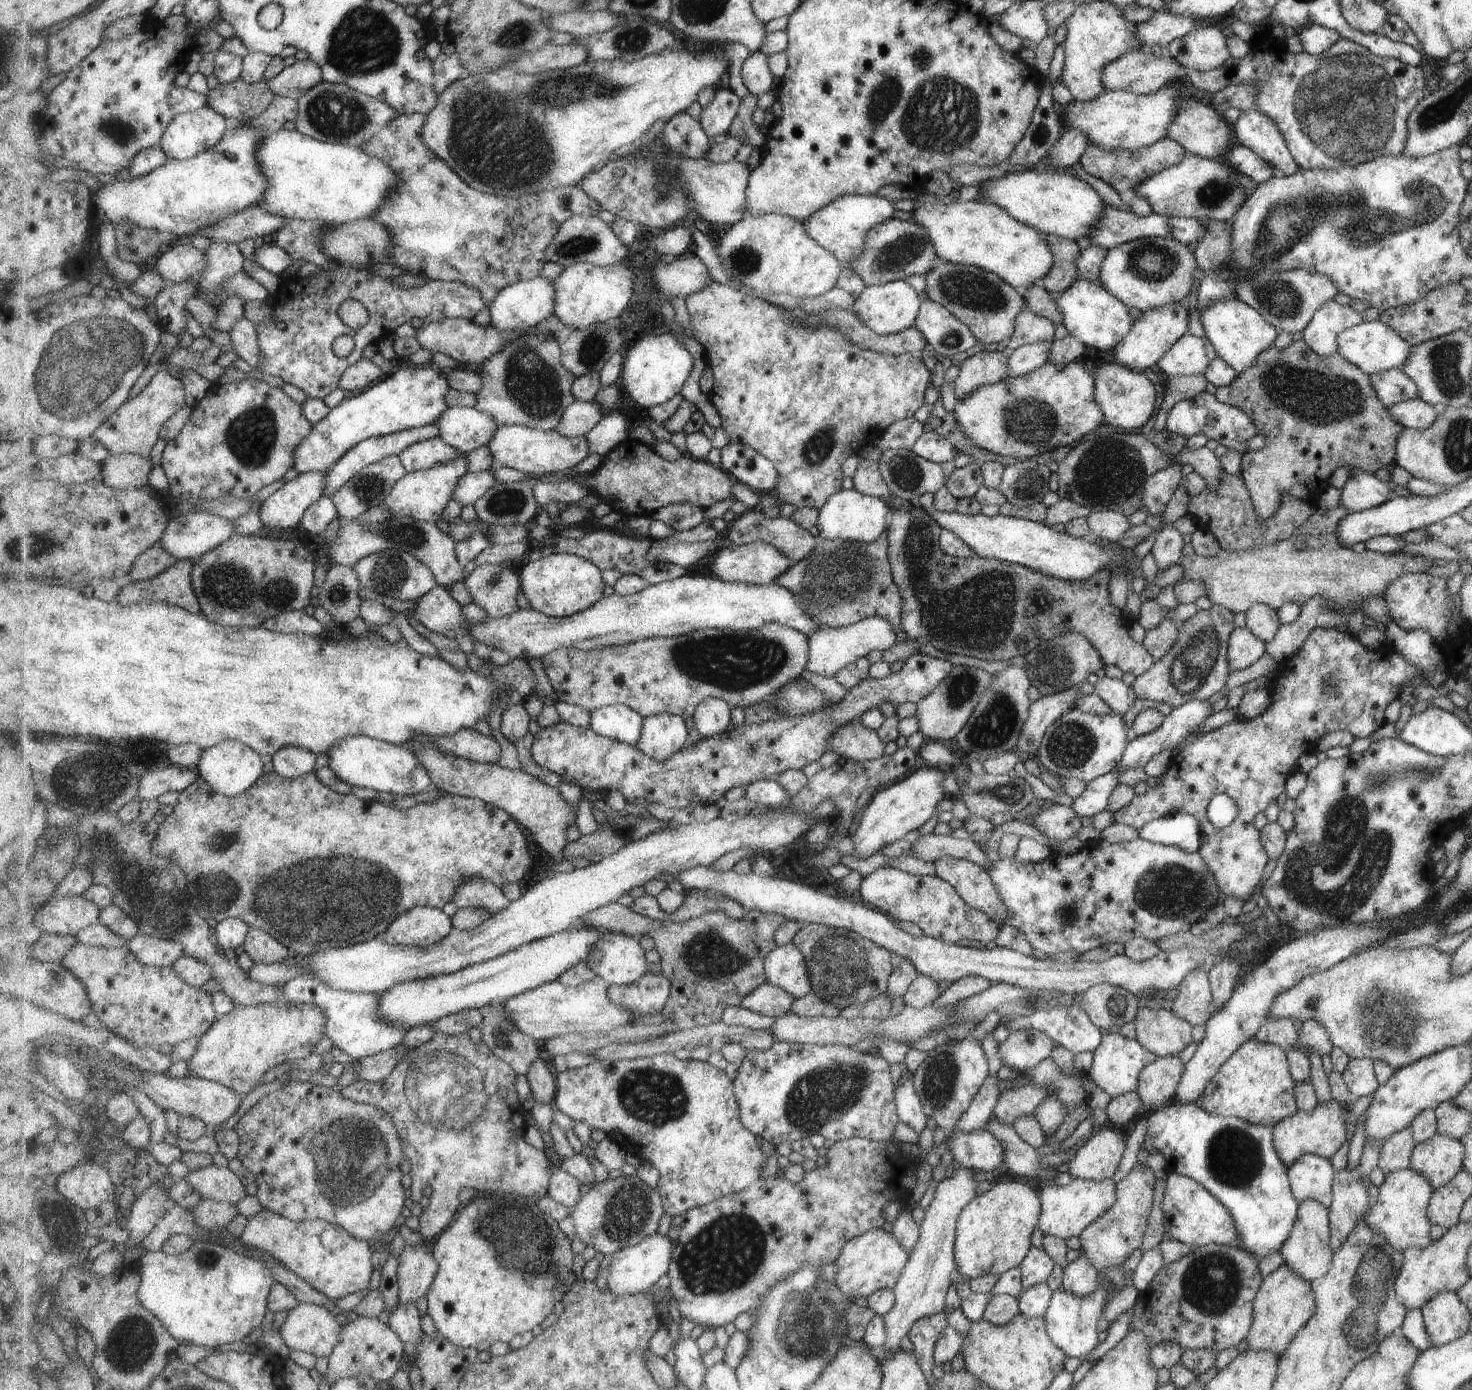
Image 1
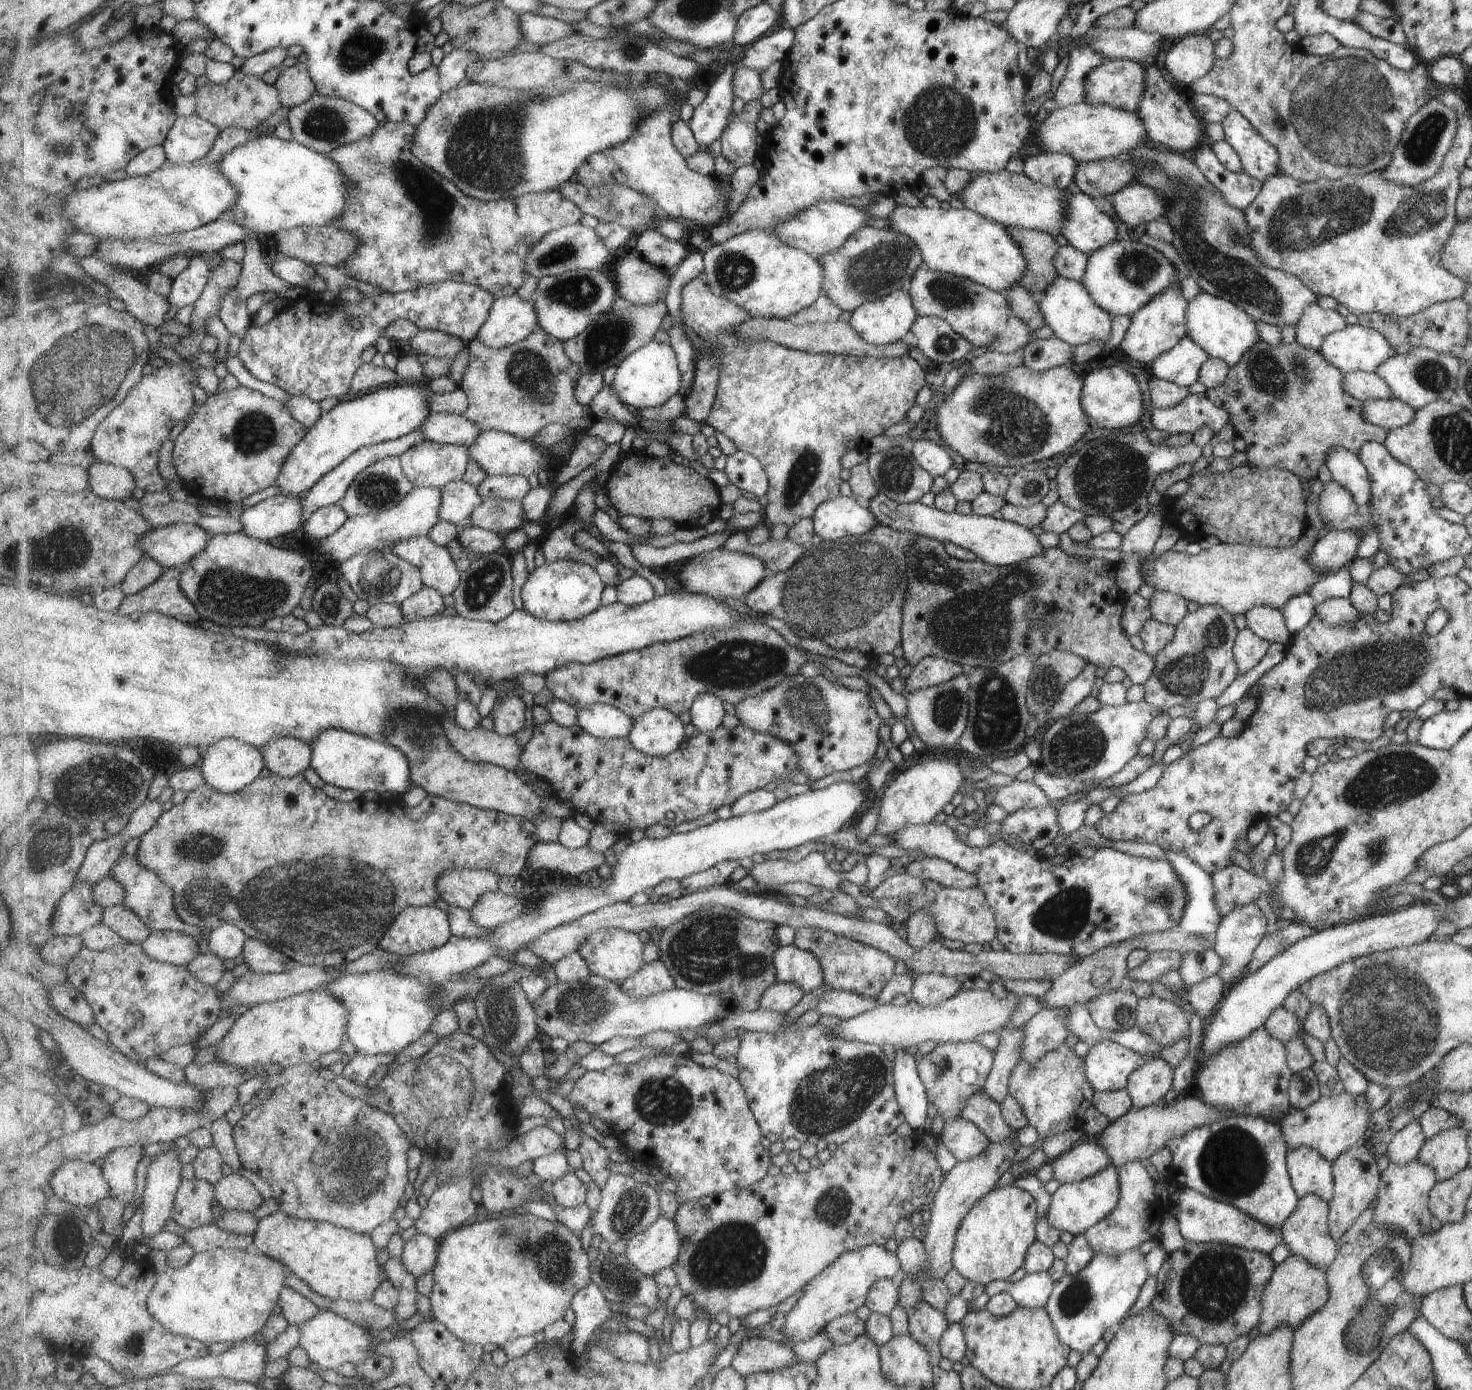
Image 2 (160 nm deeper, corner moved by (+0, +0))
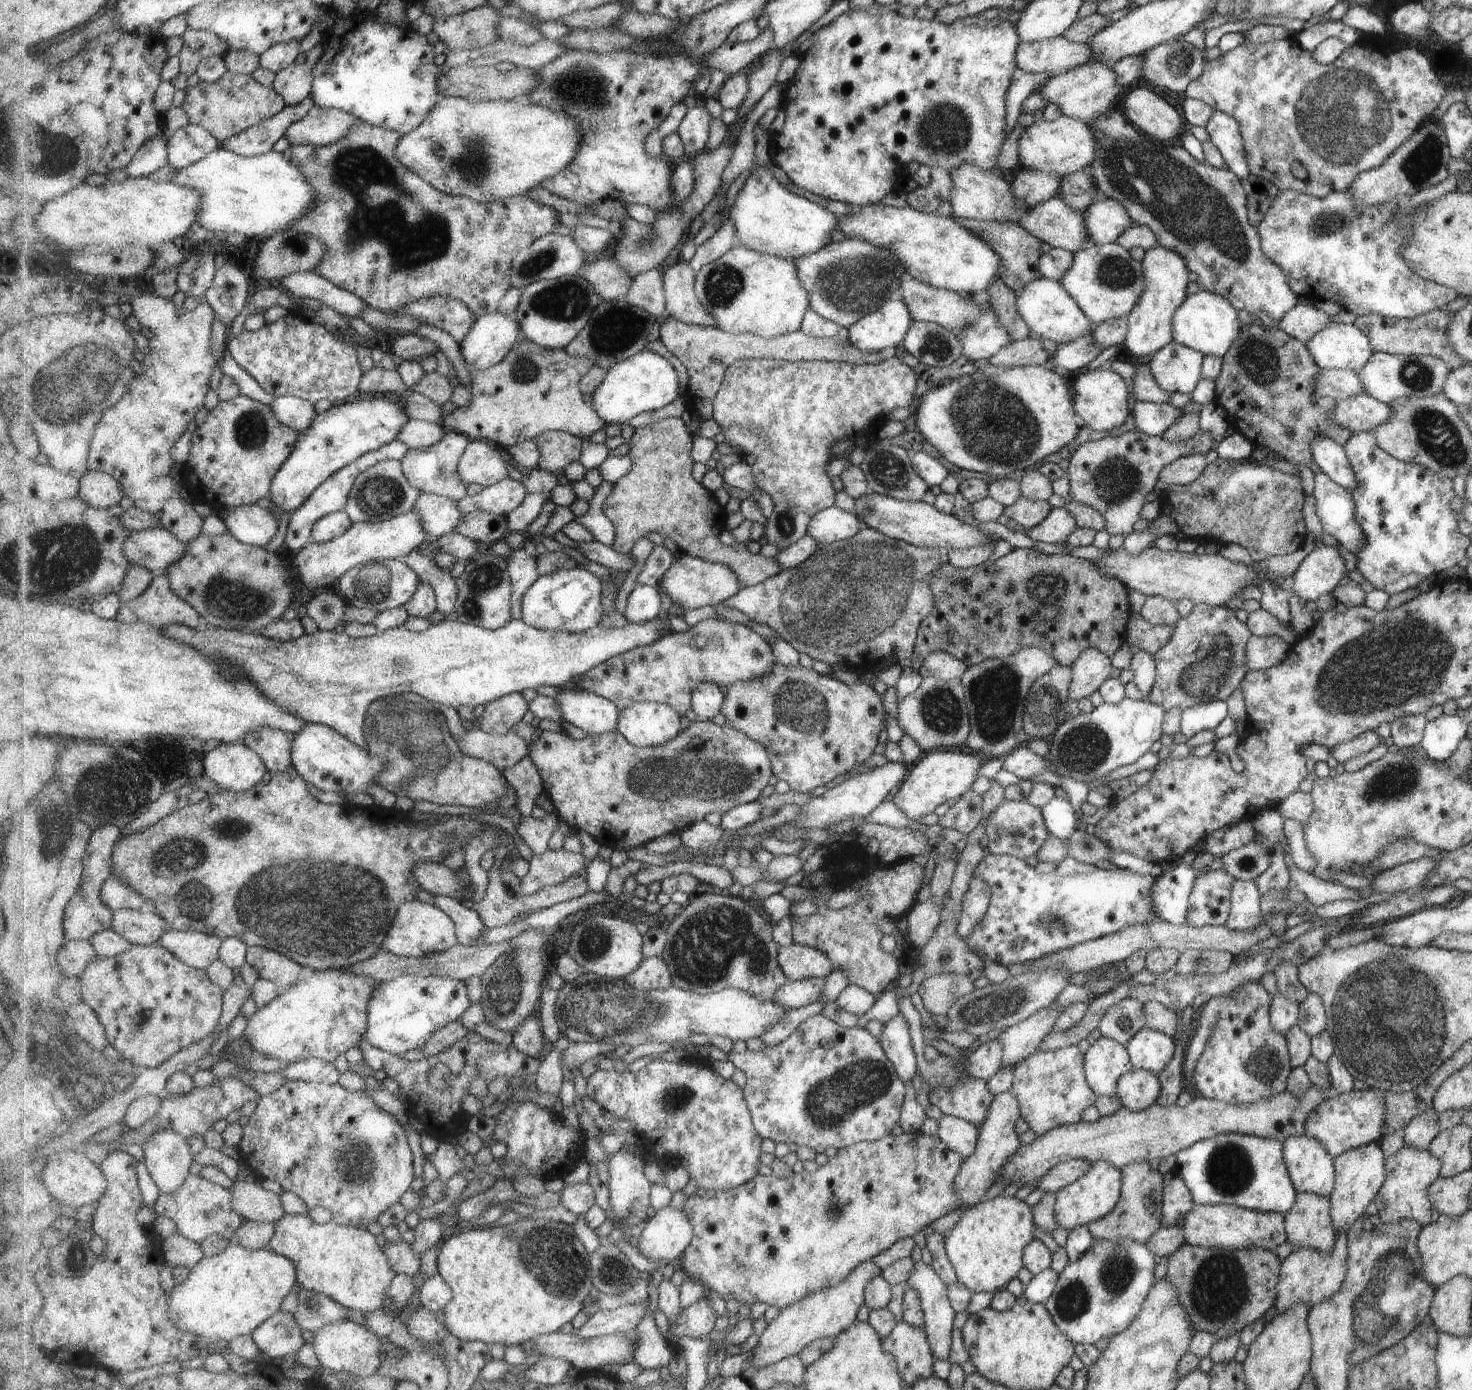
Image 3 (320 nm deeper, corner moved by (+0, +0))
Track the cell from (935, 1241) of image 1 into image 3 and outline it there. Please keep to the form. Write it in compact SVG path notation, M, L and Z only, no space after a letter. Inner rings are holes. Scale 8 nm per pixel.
M1010 1090L997 1093L992 1098L986 1119L977 1126L978 1142L974 1151L964 1158L962 1166L954 1178L954 1191L963 1205L973 1206L983 1199L984 1194L991 1186L1002 1164L1017 1151L1020 1142L1015 1130L1015 1121L1021 1115L1018 1108L1018 1099Z

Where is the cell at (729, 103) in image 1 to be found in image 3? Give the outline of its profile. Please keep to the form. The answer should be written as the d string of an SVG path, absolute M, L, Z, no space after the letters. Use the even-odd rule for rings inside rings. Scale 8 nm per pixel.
M694 106L687 110L686 115L677 129L686 146L686 158L705 151L711 130L711 114L703 106Z

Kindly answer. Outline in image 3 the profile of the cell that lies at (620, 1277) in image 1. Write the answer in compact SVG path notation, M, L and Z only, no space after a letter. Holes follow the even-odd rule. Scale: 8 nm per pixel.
M668 1204L646 1222L639 1236L639 1252L647 1258L677 1265L694 1236L690 1216Z

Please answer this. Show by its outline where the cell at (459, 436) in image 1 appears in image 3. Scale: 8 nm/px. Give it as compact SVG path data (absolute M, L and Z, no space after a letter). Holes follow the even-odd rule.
M409 419L397 439L403 441L410 449L427 448L437 444L448 430L442 423Z

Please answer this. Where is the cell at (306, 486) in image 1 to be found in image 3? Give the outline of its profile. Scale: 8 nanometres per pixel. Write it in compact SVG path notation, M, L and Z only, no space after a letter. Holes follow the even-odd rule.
M257 504L227 509L220 517L225 521L229 534L245 544L260 547L267 546L273 534L277 534L281 518Z

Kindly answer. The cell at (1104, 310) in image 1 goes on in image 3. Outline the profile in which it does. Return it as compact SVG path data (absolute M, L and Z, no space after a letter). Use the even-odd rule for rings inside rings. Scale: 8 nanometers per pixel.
M1043 277L1030 280L1021 291L1017 292L1016 296L1019 316L1027 324L1032 336L1047 338L1061 345L1081 335L1089 335L1093 331L1092 322L1057 281Z

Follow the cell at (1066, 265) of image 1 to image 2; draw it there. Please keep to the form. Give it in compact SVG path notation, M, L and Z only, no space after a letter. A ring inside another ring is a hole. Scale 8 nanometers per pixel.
M1016 227L1008 229L1011 237L1022 248L1028 265L1026 274L1017 283L1027 288L1038 299L1058 276L1058 270L1054 266L1054 256L1061 241L1059 238L1051 237L1049 233L1033 229Z

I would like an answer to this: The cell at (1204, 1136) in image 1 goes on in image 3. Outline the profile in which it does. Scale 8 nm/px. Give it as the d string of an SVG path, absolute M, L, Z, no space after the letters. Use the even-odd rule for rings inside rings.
M1219 1133L1176 1152L1174 1157L1175 1169L1185 1181L1193 1204L1233 1205L1284 1215L1297 1197L1297 1191L1291 1184L1286 1169L1282 1142L1275 1139Z

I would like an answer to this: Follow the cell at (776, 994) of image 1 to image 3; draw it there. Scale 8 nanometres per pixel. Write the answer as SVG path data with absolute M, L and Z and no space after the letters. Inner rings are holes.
M817 977L785 983L774 995L773 1000L788 1009L800 1009L822 997L826 977Z

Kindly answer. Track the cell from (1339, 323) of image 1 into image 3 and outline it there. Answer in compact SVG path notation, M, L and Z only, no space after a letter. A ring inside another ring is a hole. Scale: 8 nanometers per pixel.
M1295 305L1278 320L1279 330L1298 341L1309 341L1319 330L1331 323L1329 316L1312 305Z

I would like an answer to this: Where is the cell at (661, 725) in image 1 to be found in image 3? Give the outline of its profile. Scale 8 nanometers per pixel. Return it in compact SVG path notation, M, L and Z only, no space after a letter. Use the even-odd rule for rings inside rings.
M639 701L621 711L616 730L635 746L659 746L682 731L681 715L671 705Z

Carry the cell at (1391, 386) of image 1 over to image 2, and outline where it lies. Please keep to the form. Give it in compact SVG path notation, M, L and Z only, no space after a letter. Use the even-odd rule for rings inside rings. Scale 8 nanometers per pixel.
M1375 371L1373 373L1349 372L1345 376L1346 383L1343 388L1357 400L1367 402L1367 400L1391 399L1389 386L1379 379Z

